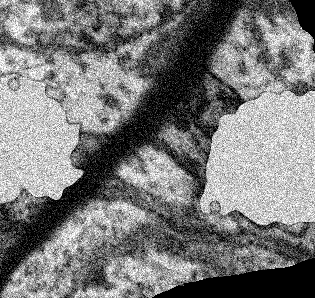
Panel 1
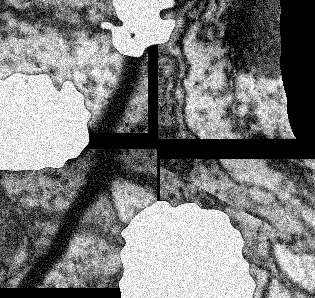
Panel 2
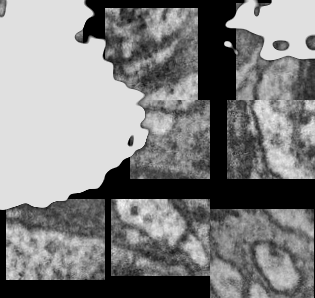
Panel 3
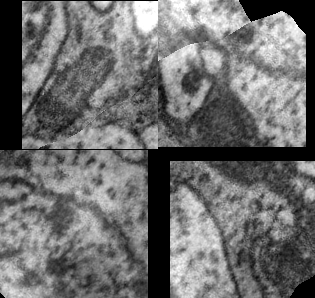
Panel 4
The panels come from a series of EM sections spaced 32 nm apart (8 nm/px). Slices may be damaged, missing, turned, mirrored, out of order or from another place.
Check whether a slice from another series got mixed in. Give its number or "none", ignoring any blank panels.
none

